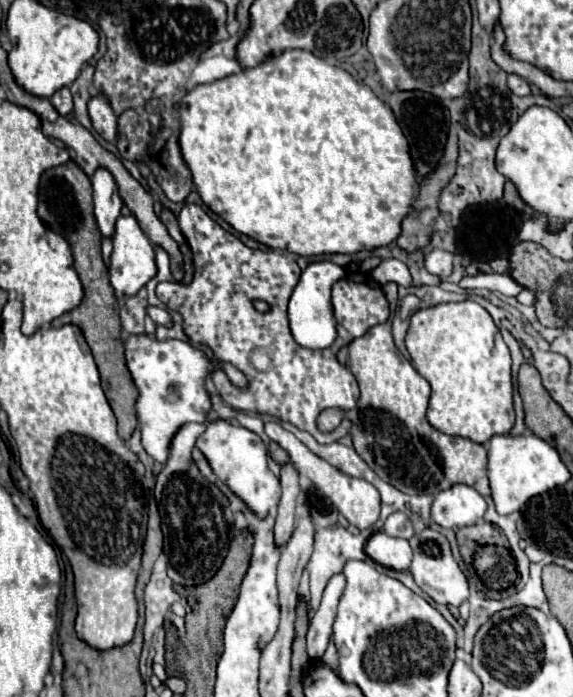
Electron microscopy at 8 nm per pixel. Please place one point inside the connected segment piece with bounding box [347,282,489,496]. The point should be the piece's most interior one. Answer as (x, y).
(390, 432)

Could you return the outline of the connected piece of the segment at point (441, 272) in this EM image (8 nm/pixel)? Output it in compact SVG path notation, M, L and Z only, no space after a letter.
M431 250L425 254L425 268L439 278L447 278L453 272L453 254L445 250Z

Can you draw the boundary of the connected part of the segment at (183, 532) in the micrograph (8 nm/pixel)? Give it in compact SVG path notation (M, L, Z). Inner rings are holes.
M185 424L173 438L171 456L157 476L155 500L161 514L161 526L165 534L163 550L169 556L169 578L181 586L199 586L215 576L229 544L237 534L233 524L233 512L229 500L215 484L209 484L191 460L191 450L197 436L205 430L205 424Z

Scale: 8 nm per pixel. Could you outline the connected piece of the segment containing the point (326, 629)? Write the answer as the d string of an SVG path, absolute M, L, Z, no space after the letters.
M337 574L333 576L323 592L321 606L315 612L315 616L309 622L309 632L307 632L307 654L311 662L319 662L329 646L329 640L333 636L333 622L335 622L335 612L337 612L337 602L341 598L341 592L345 588L345 576Z

